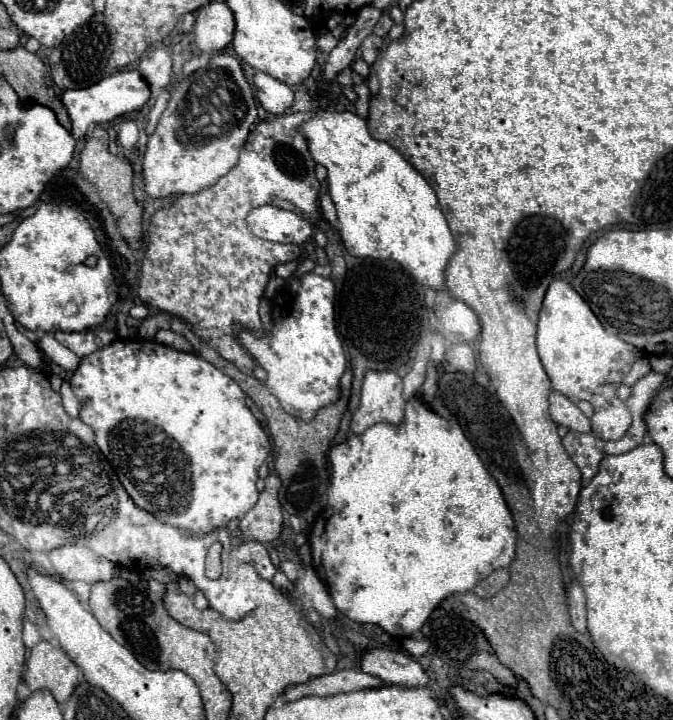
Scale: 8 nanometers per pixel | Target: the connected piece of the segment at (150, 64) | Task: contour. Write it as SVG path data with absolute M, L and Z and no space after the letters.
M162 47L150 49L142 59L142 75L150 83L152 91L164 91L172 83L172 55Z

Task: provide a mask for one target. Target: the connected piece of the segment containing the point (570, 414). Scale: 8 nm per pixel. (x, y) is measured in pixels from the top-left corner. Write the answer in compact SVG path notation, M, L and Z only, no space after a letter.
M556 393L556 399L550 399L550 417L558 425L566 425L570 431L576 433L592 433L590 419L564 395Z

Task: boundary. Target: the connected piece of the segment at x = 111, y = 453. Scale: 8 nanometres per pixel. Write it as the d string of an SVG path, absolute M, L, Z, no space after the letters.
M146 339L114 341L108 347L104 347L100 351L94 351L92 355L84 357L80 361L78 369L74 371L74 377L72 377L70 383L72 383L74 393L82 401L80 419L94 429L94 433L96 433L96 445L102 449L102 453L116 467L116 473L118 473L124 489L130 493L130 497L136 501L138 507L154 513L160 521L170 523L170 525L176 525L180 529L190 529L190 531L196 531L196 533L206 533L206 531L212 531L216 527L228 525L234 519L242 519L244 513L258 501L258 495L260 495L256 491L256 483L260 479L258 471L260 471L262 463L266 461L268 453L272 451L270 437L262 429L262 425L258 423L258 419L252 415L252 411L248 409L248 405L244 401L246 399L246 393L238 387L238 383L232 381L230 377L226 377L220 369L216 369L208 361L200 359L198 355L176 351L172 347L160 345L156 341L146 341Z

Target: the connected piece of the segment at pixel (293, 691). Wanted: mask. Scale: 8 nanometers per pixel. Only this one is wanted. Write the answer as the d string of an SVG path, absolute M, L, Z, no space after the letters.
M336 671L332 675L324 675L318 679L312 679L304 685L290 687L286 691L288 699L298 699L302 695L332 695L332 693L342 693L342 691L356 691L356 689L366 689L366 687L378 687L382 681L378 677L360 673L360 671Z

